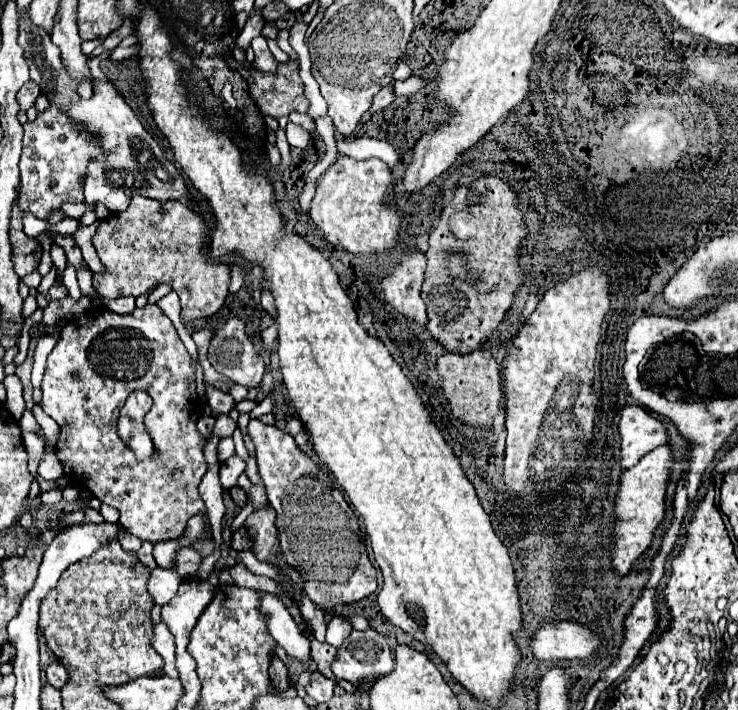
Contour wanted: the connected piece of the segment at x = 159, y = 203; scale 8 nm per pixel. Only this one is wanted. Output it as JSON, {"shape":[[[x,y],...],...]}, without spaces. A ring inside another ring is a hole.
{"shape":[[[133,196],[129,208],[119,214],[111,214],[101,220],[95,236],[91,238],[97,248],[99,260],[103,264],[103,272],[93,274],[93,288],[103,298],[121,298],[121,296],[141,296],[151,292],[161,284],[169,284],[181,300],[181,318],[185,322],[213,316],[225,302],[229,292],[229,266],[213,262],[205,256],[207,252],[207,228],[201,216],[189,210],[185,204],[177,200],[149,200],[145,196]]]}

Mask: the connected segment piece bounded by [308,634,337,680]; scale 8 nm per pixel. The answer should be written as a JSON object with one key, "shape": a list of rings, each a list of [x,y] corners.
{"shape":[[[311,634],[308,639],[311,645],[311,659],[317,663],[318,671],[330,679],[336,680],[330,666],[335,659],[337,649],[330,644],[320,643],[314,634]]]}

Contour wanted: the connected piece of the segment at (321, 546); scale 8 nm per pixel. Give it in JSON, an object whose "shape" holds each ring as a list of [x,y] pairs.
{"shape":[[[251,420],[247,428],[257,448],[259,476],[267,488],[271,508],[277,512],[277,530],[283,558],[301,578],[309,598],[327,612],[327,604],[345,606],[367,598],[377,588],[377,570],[367,558],[355,512],[343,498],[341,488],[329,476],[317,476],[315,462],[303,454],[293,436],[275,426]]]}

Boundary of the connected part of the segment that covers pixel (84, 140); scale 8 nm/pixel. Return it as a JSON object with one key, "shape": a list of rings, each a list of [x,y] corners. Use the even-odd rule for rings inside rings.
{"shape":[[[55,104],[37,116],[35,122],[27,122],[23,136],[23,154],[19,162],[21,192],[19,206],[29,210],[41,220],[47,220],[53,210],[61,210],[63,202],[83,202],[83,178],[87,176],[87,162],[101,154],[101,146],[89,132],[75,130],[71,118],[67,118]]]}

